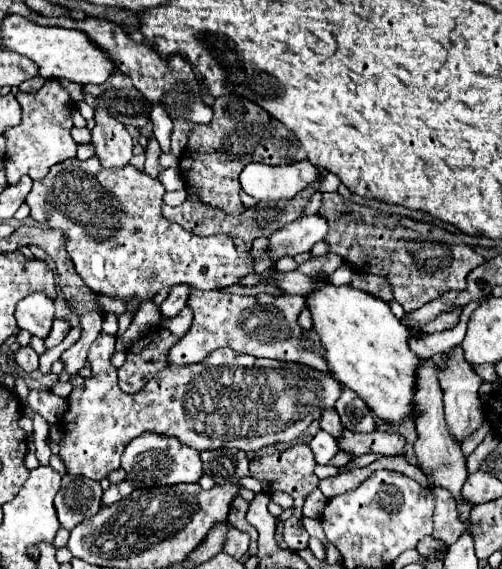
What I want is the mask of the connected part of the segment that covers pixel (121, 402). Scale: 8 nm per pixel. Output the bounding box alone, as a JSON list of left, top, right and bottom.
[59,334,341,482]

